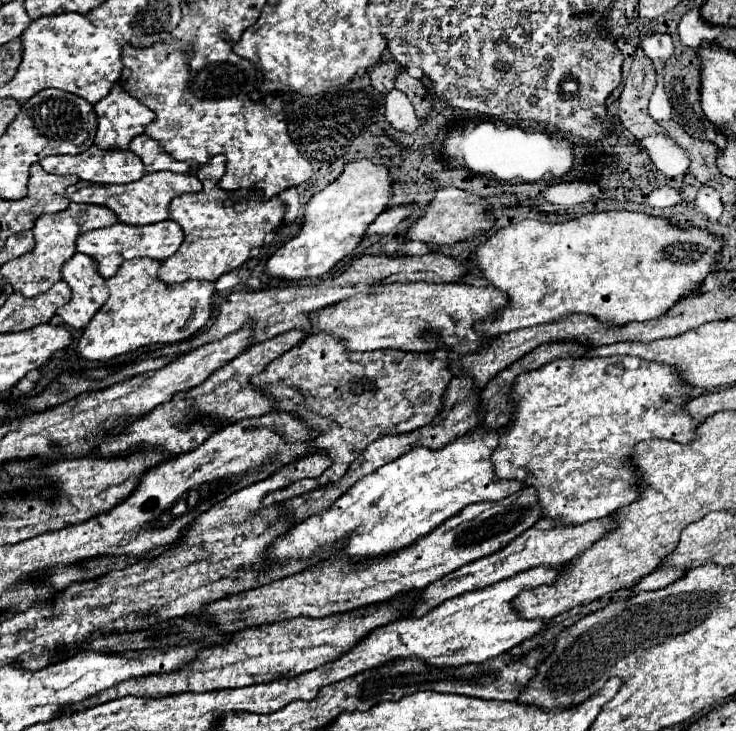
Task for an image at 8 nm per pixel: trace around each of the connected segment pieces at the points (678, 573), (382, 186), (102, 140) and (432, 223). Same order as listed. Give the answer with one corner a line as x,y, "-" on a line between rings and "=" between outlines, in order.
661,568
661,570
655,570
655,572
651,572
649,576
645,576
645,578
635,586
635,592
665,588
665,586
673,584
675,580
679,580
683,574
685,574
685,570
679,570
679,568
=
369,160
347,164
333,184
311,196
299,232
267,260
265,272
281,280
301,280
329,272
355,250
367,226
389,206
389,190
391,178
385,166
375,166
=
113,84
109,94
95,104
97,134
95,144
103,150
127,150
131,138
143,134
145,126
155,118
155,112
131,98
121,84
=
441,188
427,204
425,212
413,222
407,232
407,240
421,240
431,244
455,244
473,234
485,234
495,224
493,216
487,216
487,204
483,198
459,188

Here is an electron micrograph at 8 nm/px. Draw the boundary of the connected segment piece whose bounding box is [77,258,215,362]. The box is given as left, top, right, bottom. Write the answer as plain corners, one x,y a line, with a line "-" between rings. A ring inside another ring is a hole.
151,258
127,260
117,274
105,280
109,298
101,310
85,326
77,344
77,354
85,360
111,360
115,356
135,352
151,344
183,342
199,332
211,316
211,298
215,288
211,282
187,280
183,284
163,284
157,278
159,262

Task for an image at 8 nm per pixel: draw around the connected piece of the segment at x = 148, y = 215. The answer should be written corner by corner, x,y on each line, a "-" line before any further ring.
153,172
145,174
141,180
131,182
131,184
93,184
79,180
77,184
67,188
67,198
71,202
83,202
83,204
101,204
107,206
109,210
115,212
117,220
123,224
155,224
161,220
167,220
167,208
169,202
175,196
181,196
185,192
199,192
201,182
193,174
173,174
173,172

